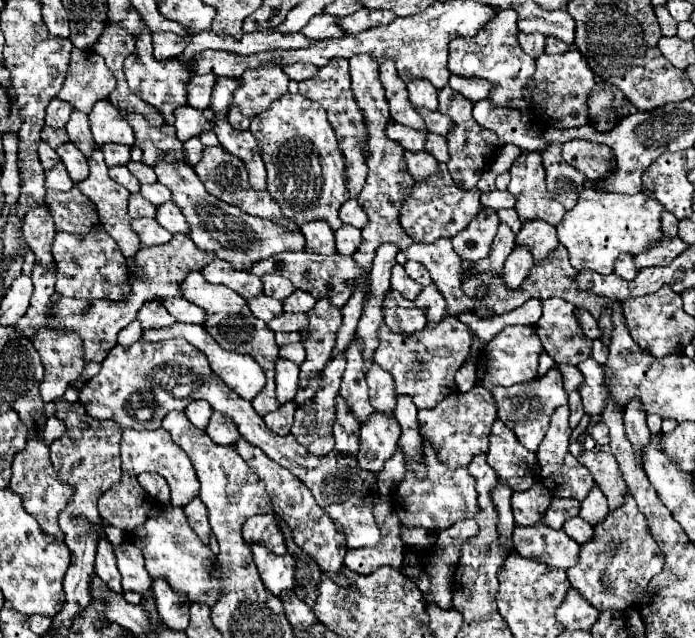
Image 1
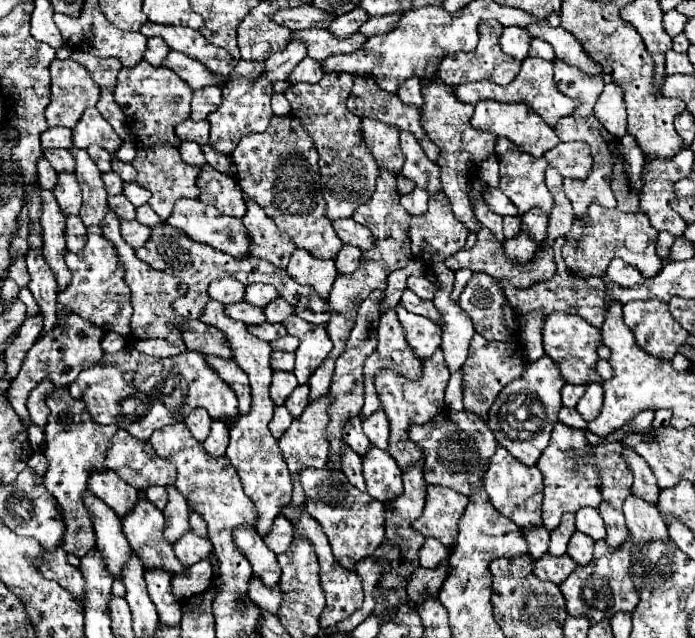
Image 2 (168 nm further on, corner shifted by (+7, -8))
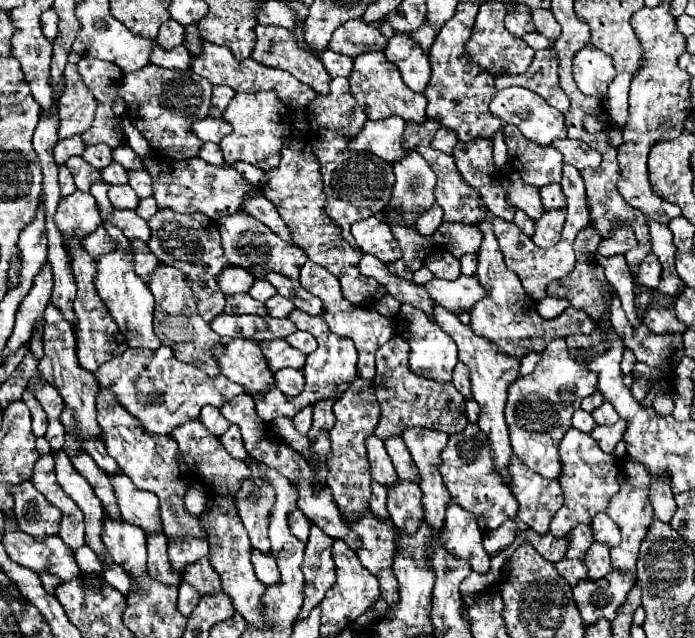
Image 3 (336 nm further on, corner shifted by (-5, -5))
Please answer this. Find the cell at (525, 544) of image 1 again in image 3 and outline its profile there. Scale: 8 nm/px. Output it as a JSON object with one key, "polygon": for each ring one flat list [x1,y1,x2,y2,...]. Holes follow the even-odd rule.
{"polygon":[[566,558,566,560,558,562,556,566,558,566,560,576,562,576,568,584,572,584,572,586,576,586,576,582,584,580,586,574,588,574,588,568,586,568,586,564,584,564,582,560,568,560,568,558]]}

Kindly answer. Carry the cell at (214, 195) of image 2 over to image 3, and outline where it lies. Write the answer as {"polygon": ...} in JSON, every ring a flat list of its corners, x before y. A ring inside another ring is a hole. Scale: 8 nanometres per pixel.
{"polygon":[[260,192,248,196,248,198,244,200,242,210,248,212,250,216,254,216,256,220,260,220,262,224,266,224,266,226,268,226,274,234,278,234,282,240,288,240,288,244,294,244,292,238,290,238,290,232,288,232,288,228,286,228,286,224,284,224,284,220,282,220,280,214,276,212,276,206,274,206,270,200,266,200]]}

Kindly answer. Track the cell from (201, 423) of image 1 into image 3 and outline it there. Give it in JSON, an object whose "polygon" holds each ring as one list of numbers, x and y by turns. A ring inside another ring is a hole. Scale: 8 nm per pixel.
{"polygon":[[204,406,204,408,202,408,202,412,200,412,200,422,202,422,216,438,220,438,220,436,228,430,228,426,230,426,230,422,220,414,220,410,218,410,218,408,212,408,212,406]]}

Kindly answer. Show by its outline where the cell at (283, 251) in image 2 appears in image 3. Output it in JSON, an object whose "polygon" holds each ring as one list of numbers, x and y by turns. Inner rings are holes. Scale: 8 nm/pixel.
{"polygon":[[238,212,238,214,230,216,230,226,228,226,228,218,222,218,222,220,218,220,218,230,222,234,224,256,228,258,228,262,232,266,244,268,256,278,264,278,268,272,278,272,278,274,294,278,294,280,300,278,300,268,308,260,304,250,290,246,288,242,282,242,280,236,276,236,272,230,268,230,262,222,256,222,250,214]]}

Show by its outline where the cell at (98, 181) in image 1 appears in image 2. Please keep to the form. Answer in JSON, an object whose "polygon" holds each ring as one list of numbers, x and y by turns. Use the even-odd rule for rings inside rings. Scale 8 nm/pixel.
{"polygon":[[108,209,102,219,102,233,114,245,118,261,124,267,124,281,132,291,130,301,132,301,134,313,132,313,130,345,146,355,156,355,156,357,170,357,170,355,182,353,186,349,186,345,180,337,180,329,170,329,168,323,176,317,176,313,170,309,170,303,176,297,182,297,186,293,186,285,178,277,156,271,152,267,148,267,146,263,138,261,138,257,134,255,134,249,130,245,126,245,126,241,120,237,120,219,116,217,116,213,112,209]]}

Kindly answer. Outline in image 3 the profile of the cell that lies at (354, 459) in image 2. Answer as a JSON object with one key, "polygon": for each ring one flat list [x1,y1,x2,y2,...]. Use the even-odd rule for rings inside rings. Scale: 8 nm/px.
{"polygon":[[372,484,372,498,370,498,370,510,372,516,376,518,388,518,388,510,386,510,386,488,380,484]]}

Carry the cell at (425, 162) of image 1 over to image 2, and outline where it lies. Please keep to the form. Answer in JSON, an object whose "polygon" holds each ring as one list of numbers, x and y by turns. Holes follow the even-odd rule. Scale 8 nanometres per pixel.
{"polygon":[[412,189,412,193,408,193,408,197,400,197,400,205,410,213,410,215,420,215,426,211,428,205,428,191,426,189]]}

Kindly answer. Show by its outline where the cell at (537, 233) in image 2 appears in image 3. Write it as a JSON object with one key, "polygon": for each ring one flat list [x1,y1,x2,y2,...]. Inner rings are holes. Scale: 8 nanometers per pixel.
{"polygon":[[552,184,552,186,544,186,544,190,540,190,542,194,542,202,546,210,556,210,556,208,566,208,566,196,560,188,560,184]]}

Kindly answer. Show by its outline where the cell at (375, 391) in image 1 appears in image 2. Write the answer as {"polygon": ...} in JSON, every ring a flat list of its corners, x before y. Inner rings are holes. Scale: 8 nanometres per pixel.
{"polygon":[[378,409,370,417,362,419,362,429,368,435,368,439,372,441,372,445,376,445,376,447,380,445,380,449,386,449,388,447,390,423,388,423,388,417,384,415,382,409]]}

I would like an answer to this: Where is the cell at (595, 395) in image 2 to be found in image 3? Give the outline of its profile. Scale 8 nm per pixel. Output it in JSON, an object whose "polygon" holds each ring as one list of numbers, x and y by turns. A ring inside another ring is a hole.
{"polygon":[[604,402,598,410,594,410,592,412,592,416,594,416,594,420,596,420,596,424,604,424,604,426,612,426,612,424,616,424,618,420,620,420,620,416,616,414,616,410,612,408,612,404,610,402]]}

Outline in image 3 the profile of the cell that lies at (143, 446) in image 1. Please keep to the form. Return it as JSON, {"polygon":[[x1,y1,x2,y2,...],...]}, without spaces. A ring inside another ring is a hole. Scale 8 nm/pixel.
{"polygon":[[198,538,170,540,168,560,172,562,174,570,180,570,180,574,184,574,184,566,198,562,204,556,208,556,208,542,206,540,198,540]]}

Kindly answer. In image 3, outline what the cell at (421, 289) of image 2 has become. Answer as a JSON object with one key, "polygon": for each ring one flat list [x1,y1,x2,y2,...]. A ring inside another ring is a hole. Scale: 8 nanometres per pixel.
{"polygon":[[460,276,458,280,440,280,434,278,426,284,426,290,430,298,444,306,448,312,454,312,456,316,460,312,470,312,476,302,480,302,486,296,486,290,480,286,476,276]]}

